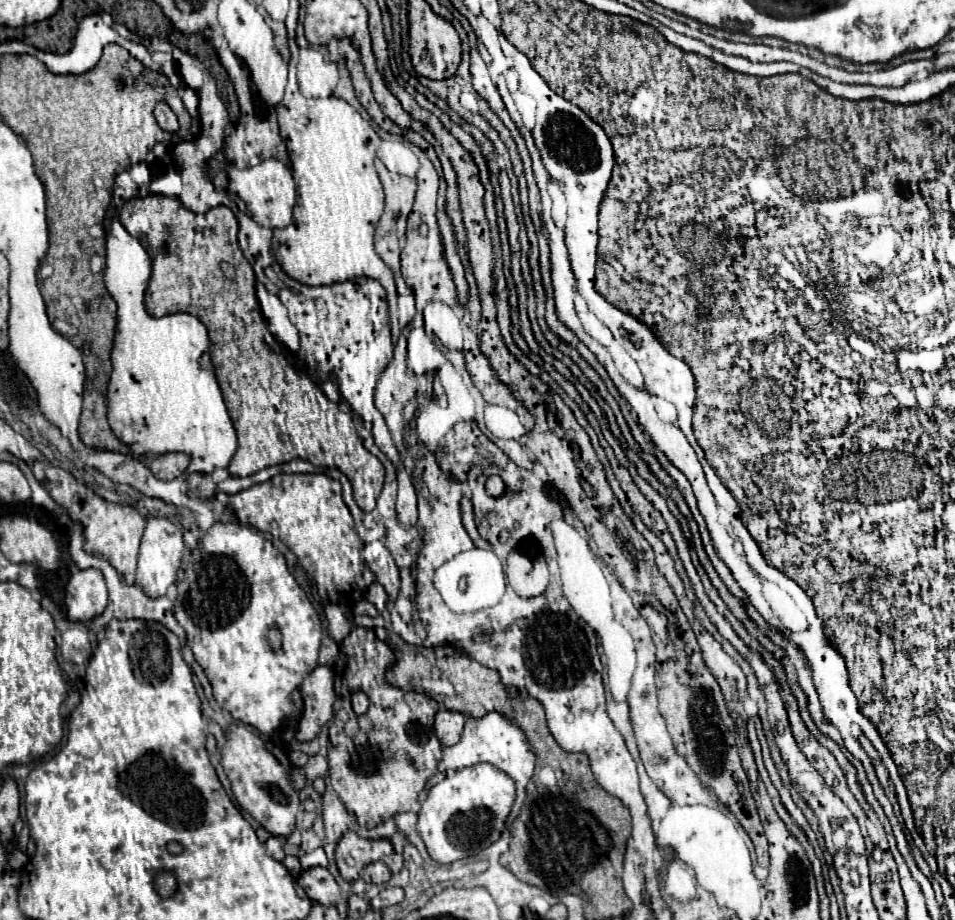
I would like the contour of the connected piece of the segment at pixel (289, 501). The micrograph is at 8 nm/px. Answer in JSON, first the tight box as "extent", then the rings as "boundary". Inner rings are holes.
{"extent":[227,473,375,605],"boundary":[[[279,473],[265,483],[229,495],[227,509],[233,511],[241,523],[283,541],[291,553],[295,553],[307,575],[315,579],[323,603],[355,605],[363,599],[365,589],[375,581],[375,575],[369,571],[365,561],[361,561],[363,543],[355,533],[351,513],[341,499],[341,485],[323,473]]]}

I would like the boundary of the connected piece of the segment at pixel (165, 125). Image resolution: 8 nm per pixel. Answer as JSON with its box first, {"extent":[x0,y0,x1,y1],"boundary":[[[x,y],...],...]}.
{"extent":[155,103,179,133],"boundary":[[[157,103],[155,107],[155,117],[157,117],[157,123],[163,131],[169,131],[169,133],[175,133],[179,129],[179,123],[177,123],[177,117],[175,113],[169,109],[167,103]]]}

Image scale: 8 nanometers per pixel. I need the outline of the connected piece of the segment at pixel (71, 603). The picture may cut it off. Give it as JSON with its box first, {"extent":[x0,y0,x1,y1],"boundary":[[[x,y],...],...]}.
{"extent":[67,569,107,623],"boundary":[[[95,569],[77,571],[67,583],[67,617],[69,621],[87,623],[93,617],[101,615],[107,607],[107,587],[103,583],[103,575]]]}

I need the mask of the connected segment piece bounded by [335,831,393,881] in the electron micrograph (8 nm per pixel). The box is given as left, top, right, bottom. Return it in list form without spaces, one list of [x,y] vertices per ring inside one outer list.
[[[347,831],[335,849],[335,859],[337,859],[341,877],[345,881],[355,881],[355,879],[359,879],[363,867],[367,867],[369,863],[375,863],[391,853],[393,853],[393,847],[387,839],[371,841],[371,839],[359,837],[353,831]]]

